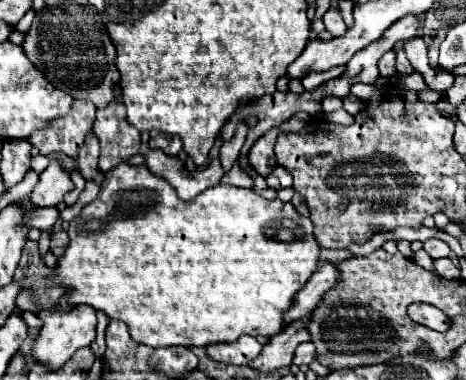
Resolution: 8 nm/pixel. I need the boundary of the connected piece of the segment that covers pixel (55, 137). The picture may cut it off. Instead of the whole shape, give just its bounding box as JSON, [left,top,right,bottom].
[27,99,95,159]

